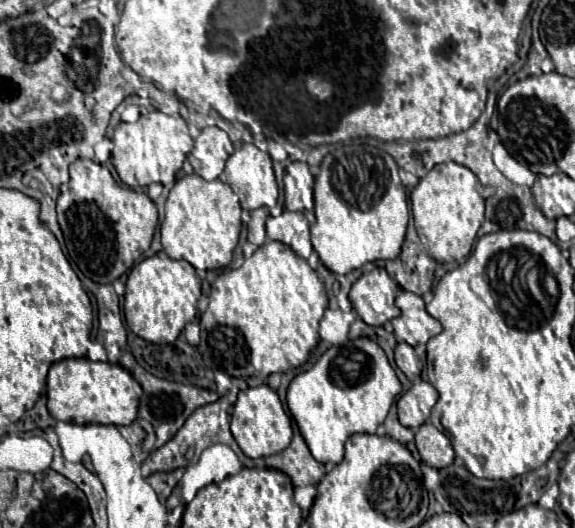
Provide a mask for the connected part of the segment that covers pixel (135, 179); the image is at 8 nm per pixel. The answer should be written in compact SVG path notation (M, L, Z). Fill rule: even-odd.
M149 111L135 123L119 123L113 135L111 159L119 179L129 187L147 187L151 183L169 185L175 181L187 153L193 147L187 123L179 115L165 115L161 111Z

